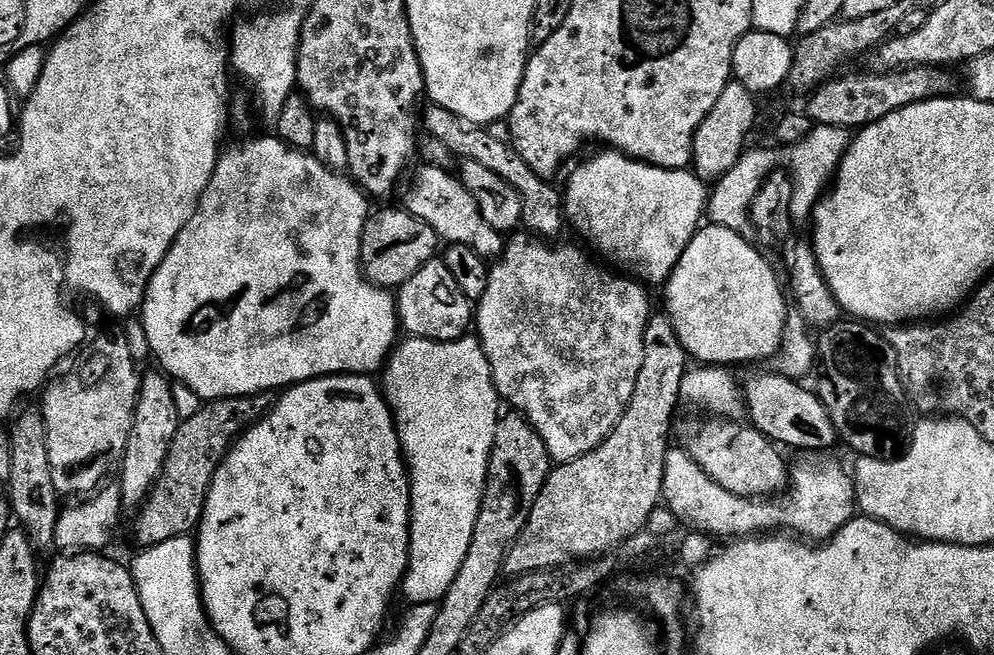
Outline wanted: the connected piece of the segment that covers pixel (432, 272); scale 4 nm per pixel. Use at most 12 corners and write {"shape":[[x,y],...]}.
{"shape":[[443,259],[398,290],[409,337],[445,344],[474,324],[474,304]]}

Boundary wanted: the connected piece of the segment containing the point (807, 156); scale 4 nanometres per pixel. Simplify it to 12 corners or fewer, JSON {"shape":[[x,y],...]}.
{"shape":[[817,124],[787,150],[749,147],[715,181],[707,219],[743,233],[783,166],[791,219],[807,221],[848,153]]}

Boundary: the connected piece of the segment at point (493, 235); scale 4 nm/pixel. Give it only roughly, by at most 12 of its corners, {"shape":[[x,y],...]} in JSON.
{"shape":[[421,167],[406,210],[445,245],[499,257],[505,237],[446,169]]}

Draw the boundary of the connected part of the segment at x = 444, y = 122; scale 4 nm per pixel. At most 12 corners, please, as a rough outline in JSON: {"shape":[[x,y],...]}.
{"shape":[[429,103],[423,131],[461,161],[514,186],[523,227],[545,242],[566,228],[561,189],[503,135]]}

